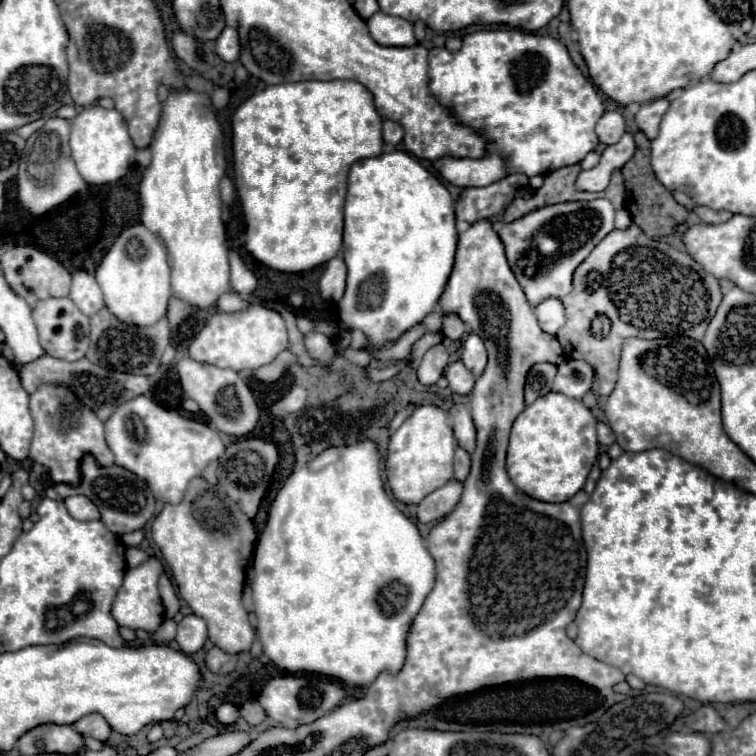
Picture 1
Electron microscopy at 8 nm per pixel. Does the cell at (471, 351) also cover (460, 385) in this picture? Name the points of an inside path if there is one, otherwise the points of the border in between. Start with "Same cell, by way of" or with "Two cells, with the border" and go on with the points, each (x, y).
Two cells, with the border (457, 357), (466, 365), (467, 369), (470, 369), (470, 372), (473, 372), (473, 375), (477, 379)

